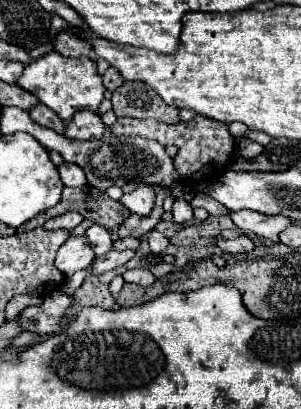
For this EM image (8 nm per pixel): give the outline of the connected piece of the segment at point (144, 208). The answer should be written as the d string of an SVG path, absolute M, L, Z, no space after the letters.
M138 186L134 192L128 192L120 198L120 202L132 210L134 214L140 214L140 216L148 216L152 206L154 206L154 192L150 186Z

